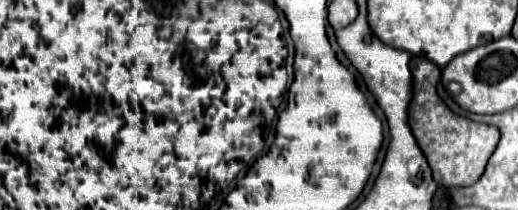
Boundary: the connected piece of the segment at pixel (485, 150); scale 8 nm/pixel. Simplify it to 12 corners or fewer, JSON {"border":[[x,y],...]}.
{"border":[[411,58],[409,126],[433,180],[471,186],[499,130],[457,116],[441,70]]}

